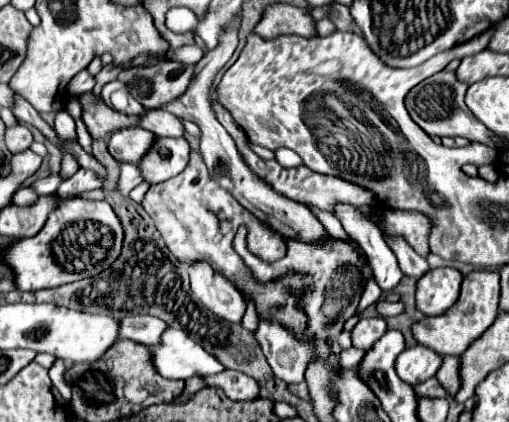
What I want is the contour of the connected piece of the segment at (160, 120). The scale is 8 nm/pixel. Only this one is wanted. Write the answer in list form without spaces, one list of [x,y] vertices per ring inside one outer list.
[[[163,109],[149,111],[147,117],[141,119],[141,127],[153,131],[157,137],[181,137],[181,135],[185,135],[183,119],[175,117],[171,113],[165,113]]]

